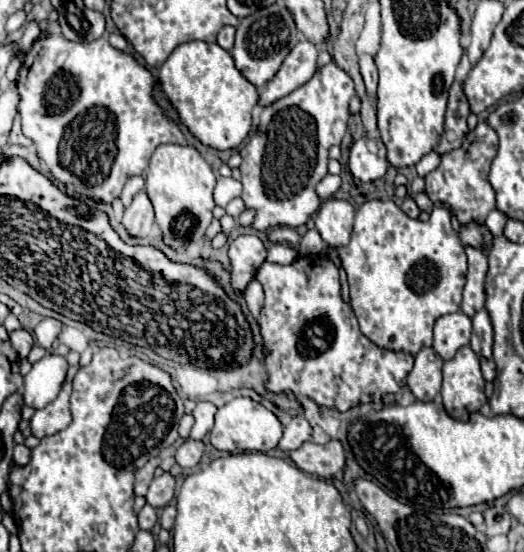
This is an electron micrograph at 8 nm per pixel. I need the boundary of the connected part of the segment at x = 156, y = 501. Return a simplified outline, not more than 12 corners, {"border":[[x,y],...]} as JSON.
{"border":[[153,478],[145,498],[159,510],[171,502],[175,478]]}

